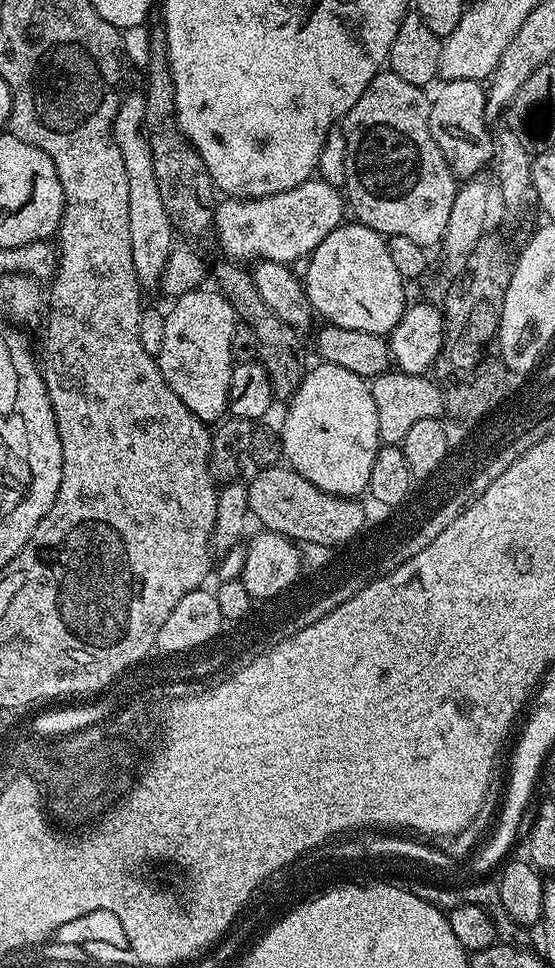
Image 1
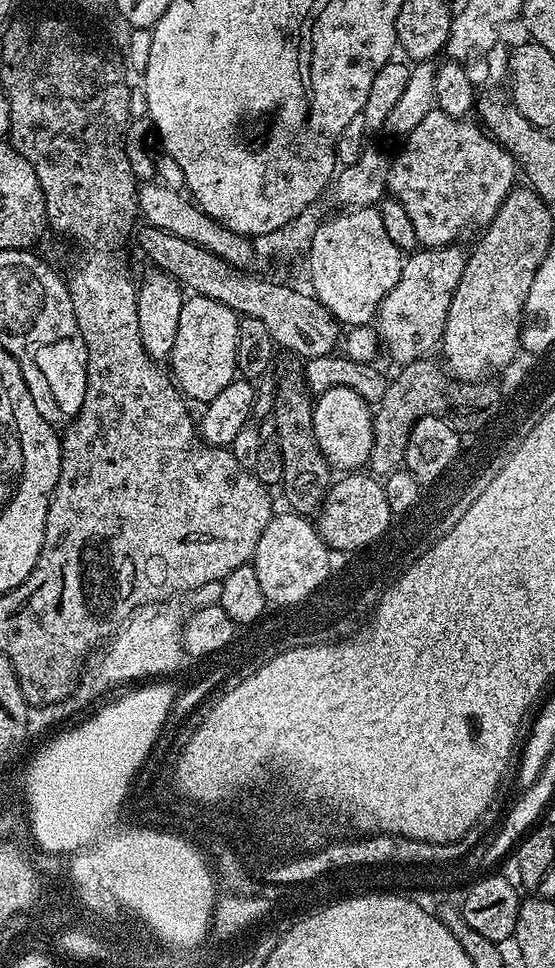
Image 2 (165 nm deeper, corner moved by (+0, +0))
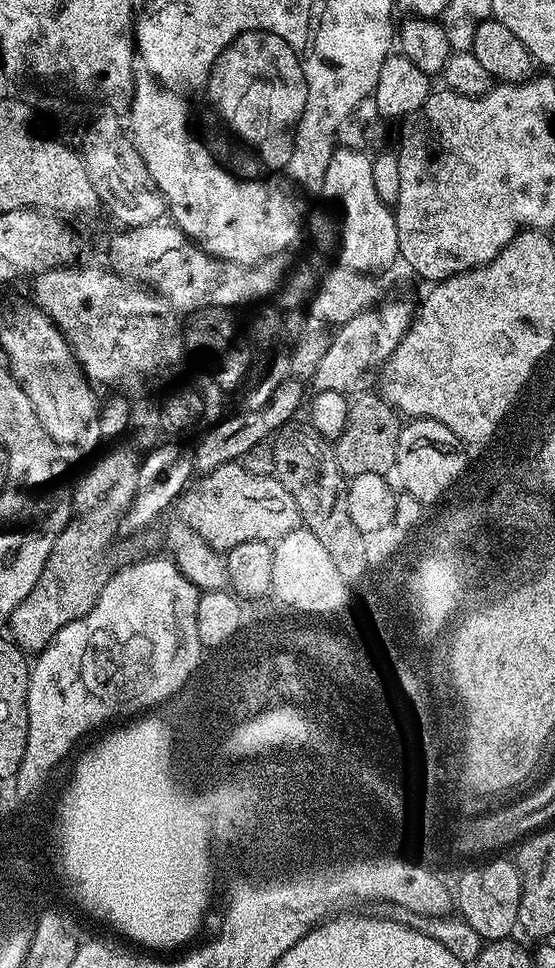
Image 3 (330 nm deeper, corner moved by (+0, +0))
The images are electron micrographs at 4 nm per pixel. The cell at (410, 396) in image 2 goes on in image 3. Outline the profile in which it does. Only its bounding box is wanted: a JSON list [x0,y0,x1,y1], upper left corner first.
[334,395,402,478]

